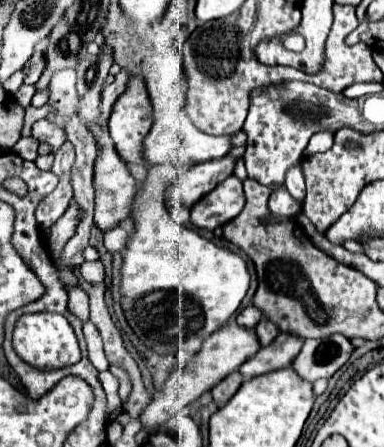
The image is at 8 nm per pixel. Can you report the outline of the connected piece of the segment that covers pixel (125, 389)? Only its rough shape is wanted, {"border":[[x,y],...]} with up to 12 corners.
{"border":[[111,366],[109,370],[119,378],[119,398],[127,400],[131,394],[131,380],[127,372]]}

